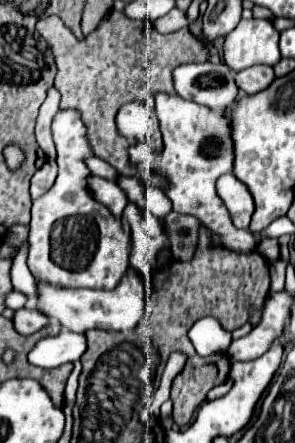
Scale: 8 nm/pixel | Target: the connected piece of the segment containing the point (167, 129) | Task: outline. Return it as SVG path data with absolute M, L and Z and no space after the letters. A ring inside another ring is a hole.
M155 94L157 108L155 114L161 124L163 134L163 152L153 154L145 150L145 144L135 144L129 148L131 162L137 166L137 174L141 180L153 188L151 176L153 172L163 174L169 180L169 190L165 194L173 202L173 210L181 214L193 214L201 218L201 222L215 234L223 236L223 246L233 252L251 252L255 250L257 242L249 230L237 230L231 222L229 210L223 206L215 190L215 182L219 176L233 172L235 150L231 142L231 116L229 110L211 110L207 106L199 106L191 100L183 100L179 96Z

